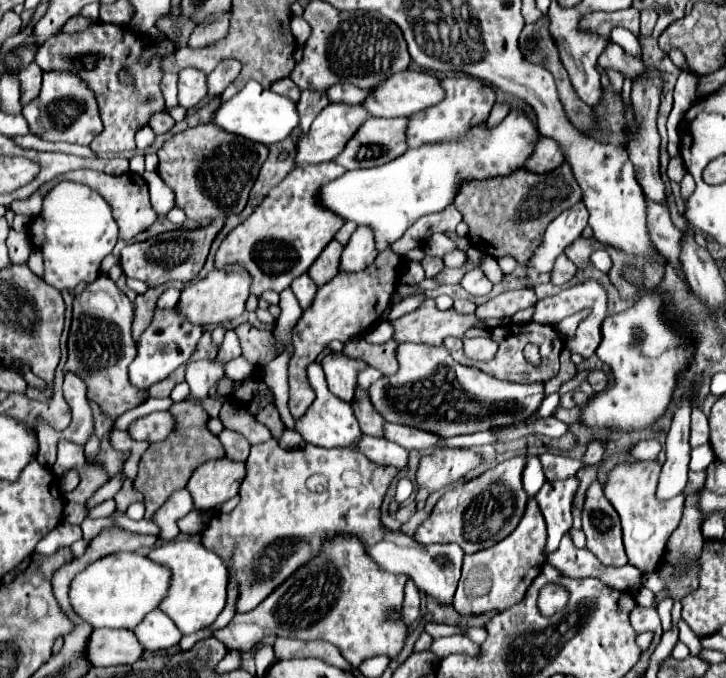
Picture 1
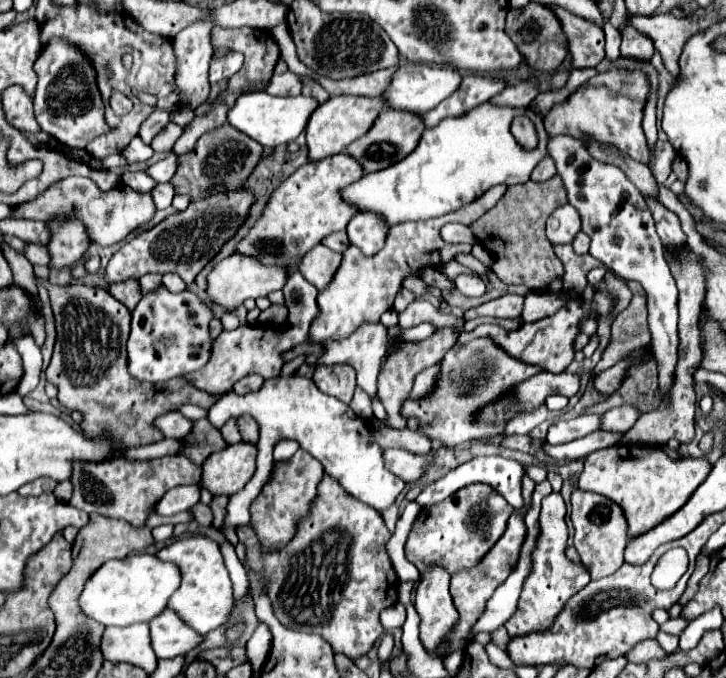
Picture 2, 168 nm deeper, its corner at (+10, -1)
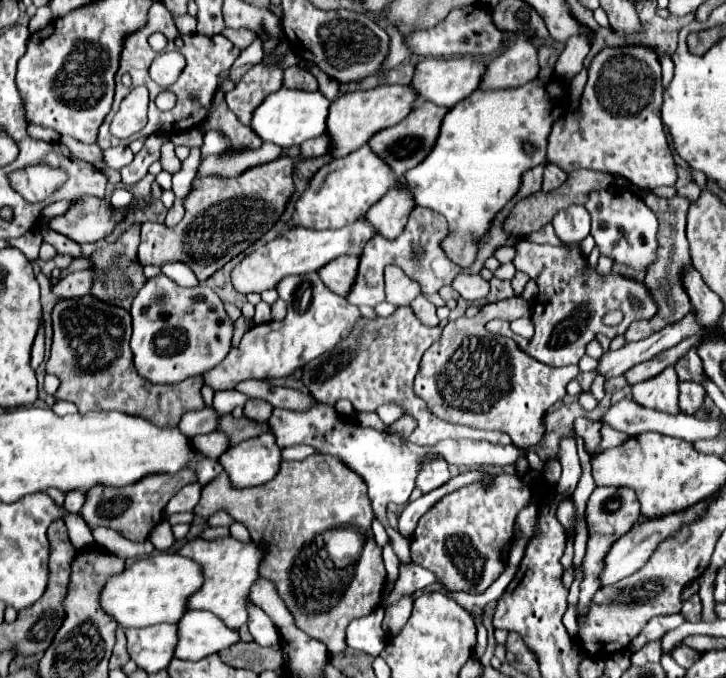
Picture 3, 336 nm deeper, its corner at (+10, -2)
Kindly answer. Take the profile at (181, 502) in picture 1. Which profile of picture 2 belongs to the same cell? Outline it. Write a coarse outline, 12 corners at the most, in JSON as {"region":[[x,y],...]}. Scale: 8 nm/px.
{"region":[[198,485],[166,491],[158,501],[160,515],[176,515],[200,501]]}

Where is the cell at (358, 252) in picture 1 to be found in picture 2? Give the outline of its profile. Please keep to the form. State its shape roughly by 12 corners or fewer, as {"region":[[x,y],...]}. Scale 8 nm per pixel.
{"region":[[370,213],[350,219],[350,245],[364,255],[382,249],[388,227]]}

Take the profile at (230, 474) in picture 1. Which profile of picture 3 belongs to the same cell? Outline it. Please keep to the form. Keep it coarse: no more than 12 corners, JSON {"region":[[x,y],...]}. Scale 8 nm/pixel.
{"region":[[276,436],[234,444],[220,460],[236,488],[278,474]]}

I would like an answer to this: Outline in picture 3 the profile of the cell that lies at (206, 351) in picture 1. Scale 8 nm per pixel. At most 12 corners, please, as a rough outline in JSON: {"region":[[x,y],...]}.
{"region":[[241,316],[234,322],[233,345],[254,326],[253,319]]}

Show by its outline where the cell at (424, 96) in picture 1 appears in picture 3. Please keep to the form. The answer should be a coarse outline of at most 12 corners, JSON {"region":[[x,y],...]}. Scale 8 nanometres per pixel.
{"region":[[470,56],[426,58],[416,66],[422,100],[452,108],[486,72]]}

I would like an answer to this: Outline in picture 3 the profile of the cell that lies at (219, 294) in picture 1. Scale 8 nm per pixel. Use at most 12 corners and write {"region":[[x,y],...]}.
{"region":[[290,228],[232,270],[242,294],[360,256],[376,230]]}

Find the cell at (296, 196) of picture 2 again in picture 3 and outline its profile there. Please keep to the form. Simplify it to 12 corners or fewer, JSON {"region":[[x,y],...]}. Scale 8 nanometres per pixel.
{"region":[[368,144],[316,172],[290,226],[364,218],[398,178]]}

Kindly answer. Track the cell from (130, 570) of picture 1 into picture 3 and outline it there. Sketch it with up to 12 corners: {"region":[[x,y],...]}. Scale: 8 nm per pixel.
{"region":[[156,552],[112,576],[100,604],[124,628],[176,624],[202,566]]}

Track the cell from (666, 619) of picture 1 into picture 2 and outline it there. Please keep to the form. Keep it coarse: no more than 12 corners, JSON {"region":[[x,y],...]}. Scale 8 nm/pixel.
{"region":[[658,633],[656,641],[670,655],[678,649],[678,637]]}

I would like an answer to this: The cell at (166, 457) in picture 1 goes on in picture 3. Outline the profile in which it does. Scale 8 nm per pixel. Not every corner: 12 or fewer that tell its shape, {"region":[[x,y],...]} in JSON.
{"region":[[222,416],[218,430],[232,444],[268,432],[270,426],[246,416]]}

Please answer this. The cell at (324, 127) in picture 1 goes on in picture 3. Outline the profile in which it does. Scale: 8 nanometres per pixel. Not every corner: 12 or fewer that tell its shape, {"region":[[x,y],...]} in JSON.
{"region":[[406,84],[342,94],[330,106],[332,156],[346,156],[402,122]]}

